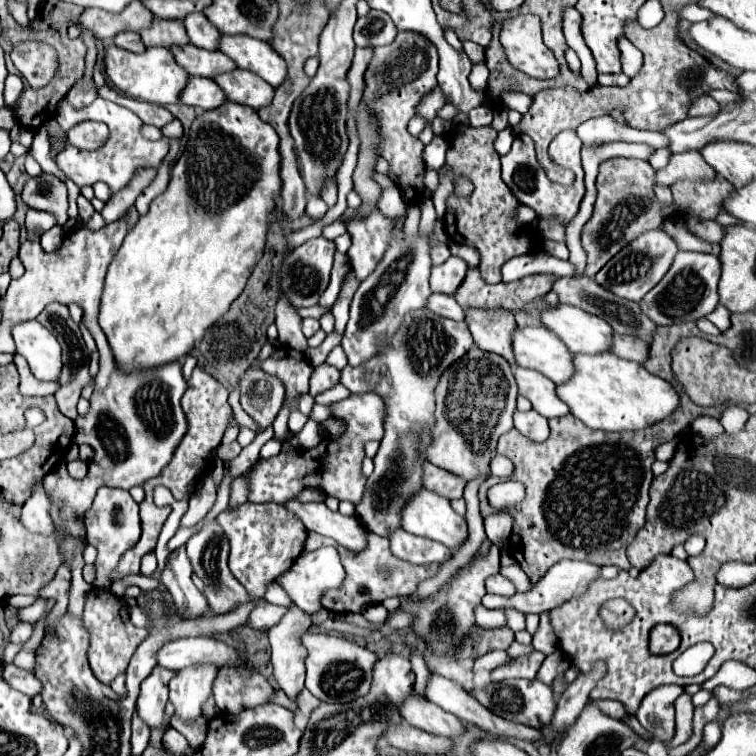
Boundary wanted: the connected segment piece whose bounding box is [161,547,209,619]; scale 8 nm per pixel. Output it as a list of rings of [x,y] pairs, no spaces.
[[[179,547],[171,553],[167,567],[161,575],[167,591],[173,595],[179,617],[197,619],[209,613],[209,603],[205,595],[191,581],[193,567],[185,555],[185,547]]]

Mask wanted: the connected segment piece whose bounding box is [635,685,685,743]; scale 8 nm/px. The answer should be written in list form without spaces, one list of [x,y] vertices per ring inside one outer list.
[[[661,685],[645,695],[635,717],[639,723],[655,735],[655,739],[669,743],[675,735],[675,699],[685,689],[679,685]]]

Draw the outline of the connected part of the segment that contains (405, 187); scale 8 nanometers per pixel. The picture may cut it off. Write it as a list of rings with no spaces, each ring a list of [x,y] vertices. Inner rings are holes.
[[[401,31],[395,39],[395,43],[377,47],[375,55],[367,67],[365,73],[365,103],[373,107],[377,121],[381,125],[381,155],[389,161],[391,173],[389,177],[401,187],[403,201],[407,209],[415,203],[415,197],[423,191],[423,143],[419,143],[413,135],[407,131],[407,123],[411,115],[415,115],[415,107],[419,101],[437,87],[437,47],[425,39],[425,35],[417,35],[415,31]]]

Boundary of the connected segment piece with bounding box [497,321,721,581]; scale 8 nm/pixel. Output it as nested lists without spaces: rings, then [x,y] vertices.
[[[693,321],[671,327],[657,327],[657,335],[653,335],[651,357],[645,363],[645,369],[671,381],[681,395],[679,409],[653,427],[633,433],[605,433],[589,429],[585,423],[567,415],[561,419],[549,419],[551,435],[543,443],[525,439],[517,429],[511,429],[499,437],[497,453],[507,455],[515,463],[511,479],[525,485],[525,499],[511,509],[515,517],[511,543],[515,545],[515,553],[521,553],[513,557],[529,575],[529,579],[541,579],[547,569],[561,559],[581,559],[629,569],[625,549],[635,533],[645,525],[645,507],[649,503],[649,487],[653,481],[651,465],[655,463],[655,449],[661,443],[677,437],[697,417],[711,415],[719,419],[721,415],[721,409],[717,407],[701,409],[695,405],[689,395],[685,395],[683,387],[675,381],[669,353],[673,345],[687,335],[702,335]]]

